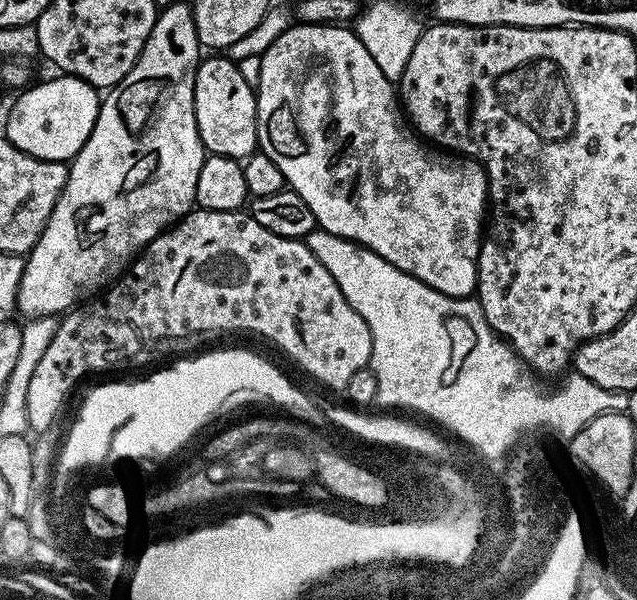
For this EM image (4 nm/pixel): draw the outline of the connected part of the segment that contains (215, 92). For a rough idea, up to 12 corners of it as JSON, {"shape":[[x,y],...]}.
{"shape":[[226,54],[194,76],[203,149],[242,162],[258,148],[258,97]]}

